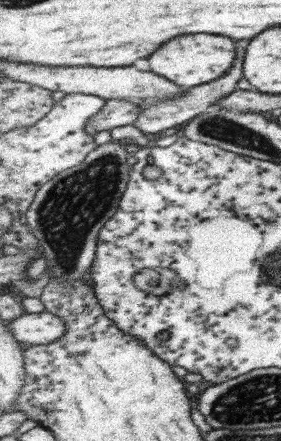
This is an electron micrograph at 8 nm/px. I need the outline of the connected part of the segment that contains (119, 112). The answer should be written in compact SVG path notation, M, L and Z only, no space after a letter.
M109 99L102 110L87 122L85 133L98 135L100 131L112 131L116 127L134 126L142 107L126 99Z

